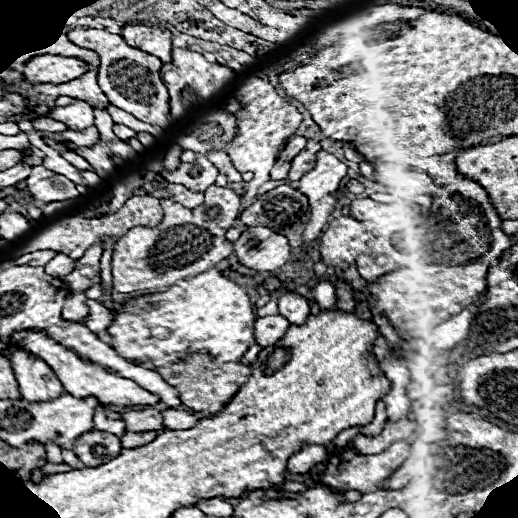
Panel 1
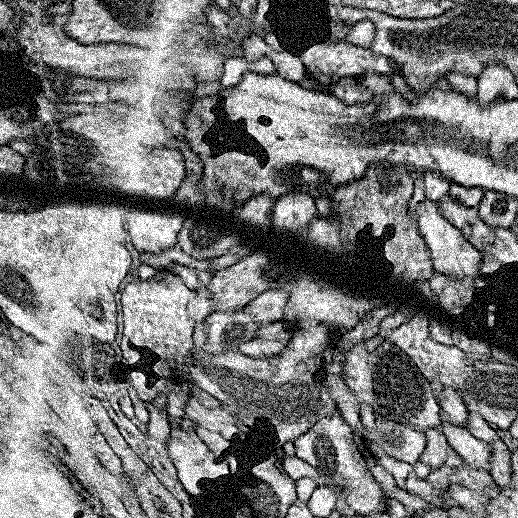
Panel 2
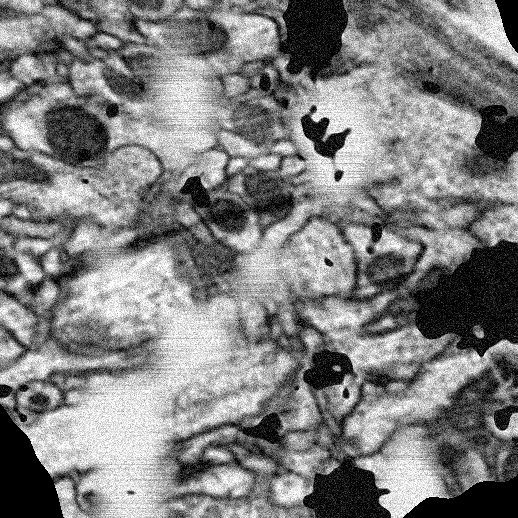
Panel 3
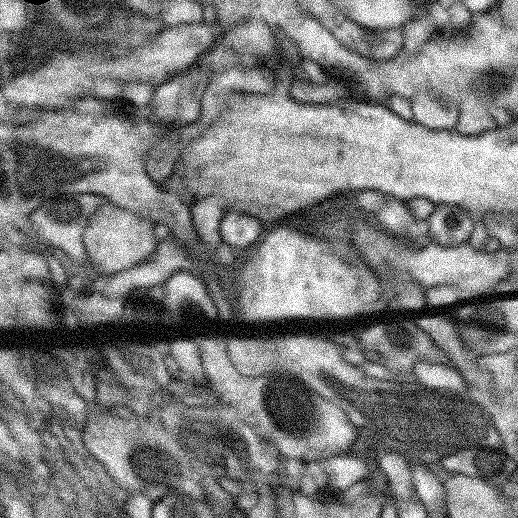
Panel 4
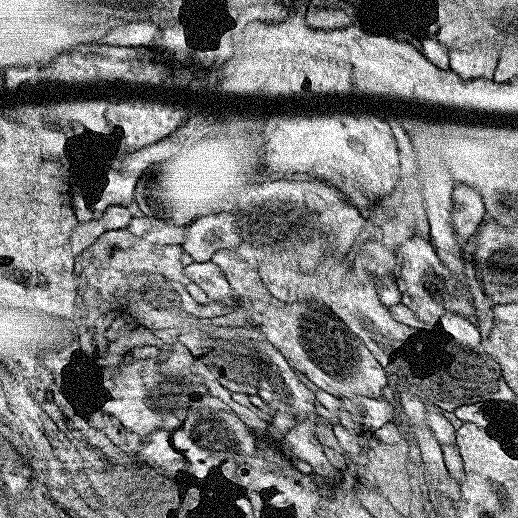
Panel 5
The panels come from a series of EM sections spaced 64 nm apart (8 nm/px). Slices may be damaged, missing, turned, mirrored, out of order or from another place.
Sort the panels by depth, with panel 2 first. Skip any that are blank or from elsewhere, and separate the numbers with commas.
2, 1, 5, 4, 3

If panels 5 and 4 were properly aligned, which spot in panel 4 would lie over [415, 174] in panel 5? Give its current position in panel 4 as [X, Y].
[377, 301]

